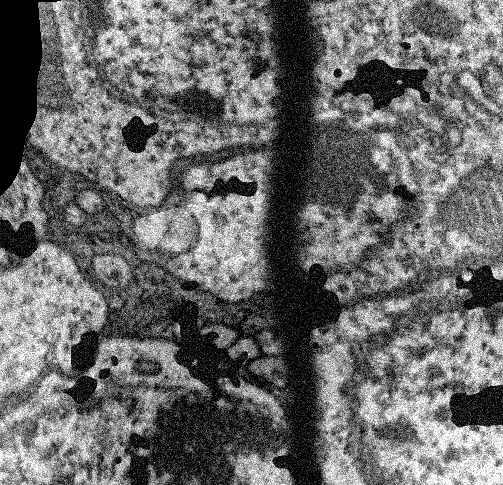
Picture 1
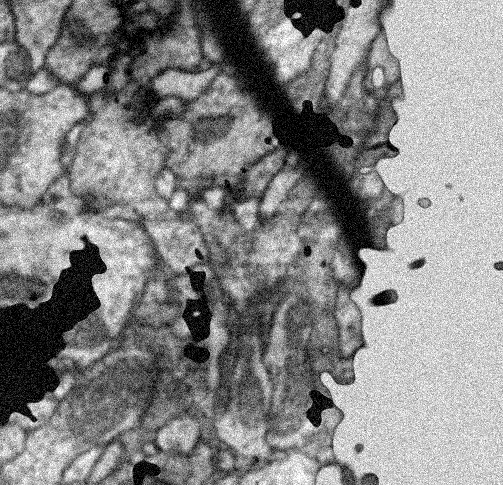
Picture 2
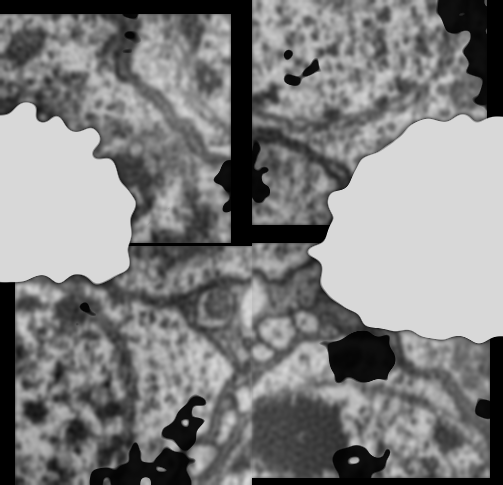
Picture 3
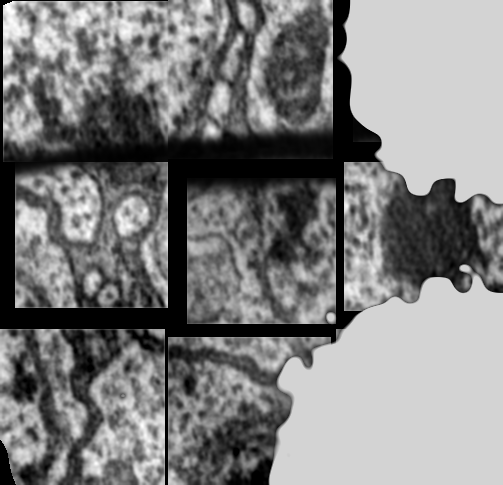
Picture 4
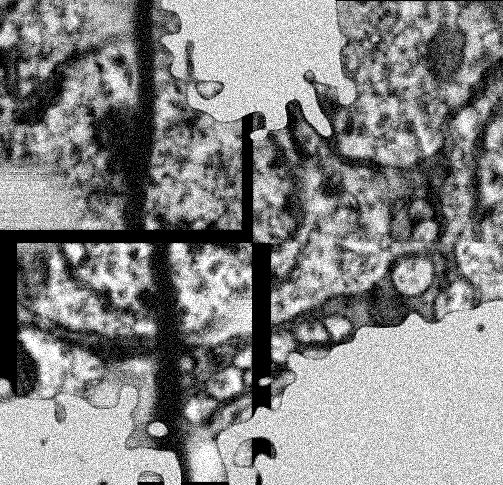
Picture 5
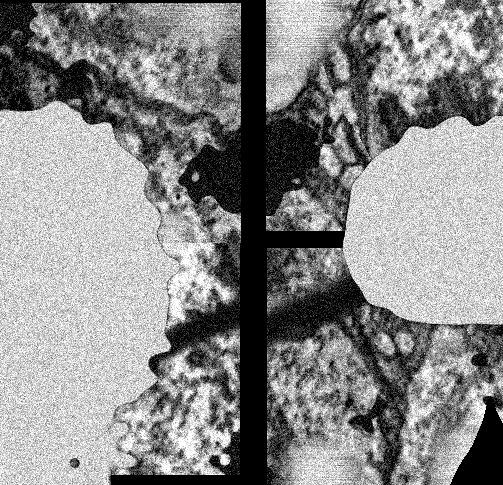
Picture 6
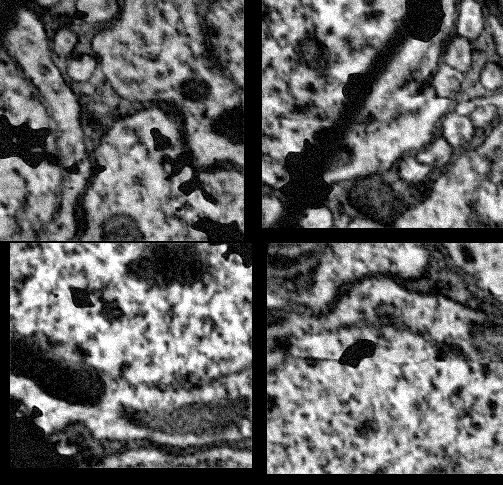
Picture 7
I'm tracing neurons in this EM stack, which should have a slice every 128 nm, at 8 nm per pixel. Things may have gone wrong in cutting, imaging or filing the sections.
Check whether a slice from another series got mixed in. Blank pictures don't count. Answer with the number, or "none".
2

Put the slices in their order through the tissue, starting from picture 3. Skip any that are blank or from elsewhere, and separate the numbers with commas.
3, 1, 6, 4, 5, 7

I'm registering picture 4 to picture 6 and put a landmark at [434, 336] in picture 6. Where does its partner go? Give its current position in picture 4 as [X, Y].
[61, 279]

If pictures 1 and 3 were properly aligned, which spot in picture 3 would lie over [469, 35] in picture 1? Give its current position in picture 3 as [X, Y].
[9, 51]

